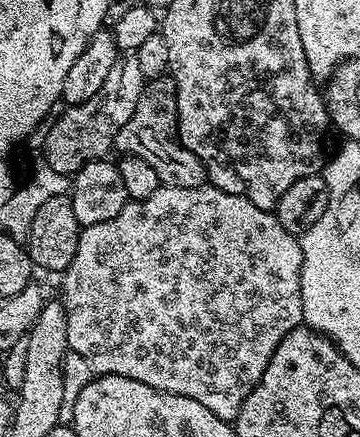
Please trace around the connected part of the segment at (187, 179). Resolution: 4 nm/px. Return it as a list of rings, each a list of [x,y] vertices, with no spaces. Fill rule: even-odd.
[[[170,75],[150,78],[137,99],[137,111],[133,111],[129,123],[121,127],[117,138],[118,148],[140,157],[160,178],[162,184],[173,187],[197,187],[207,181],[203,165],[182,143],[179,142],[179,124],[175,118],[177,111],[177,87]]]

